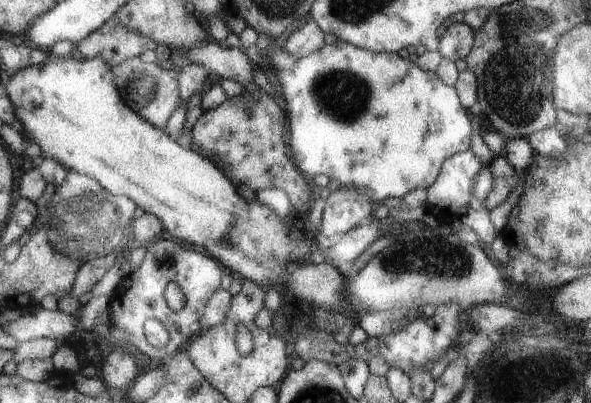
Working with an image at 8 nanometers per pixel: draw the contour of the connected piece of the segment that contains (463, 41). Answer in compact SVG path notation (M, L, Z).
M463 22L448 24L443 35L438 39L437 51L442 57L454 62L464 59L472 46L473 33L470 27Z

